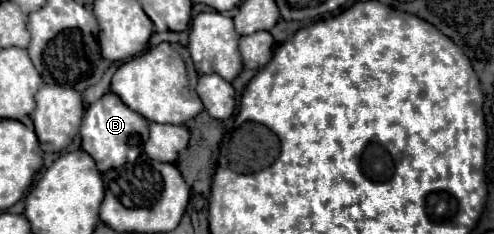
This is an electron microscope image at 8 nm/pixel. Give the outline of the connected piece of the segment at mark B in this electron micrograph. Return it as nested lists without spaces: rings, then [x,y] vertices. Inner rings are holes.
[[[108,92],[88,106],[82,118],[80,136],[82,136],[82,150],[94,158],[100,172],[106,172],[110,168],[120,168],[128,160],[136,160],[140,156],[148,140],[148,120],[138,112],[130,110],[116,94]]]

